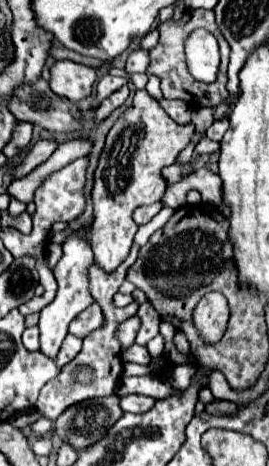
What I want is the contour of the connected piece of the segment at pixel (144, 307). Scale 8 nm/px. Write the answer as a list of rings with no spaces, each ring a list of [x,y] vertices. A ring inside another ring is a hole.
[[[149,302],[139,304],[139,318],[141,318],[141,328],[137,332],[137,344],[147,344],[151,338],[155,338],[159,334],[159,314],[153,312],[153,306]]]

